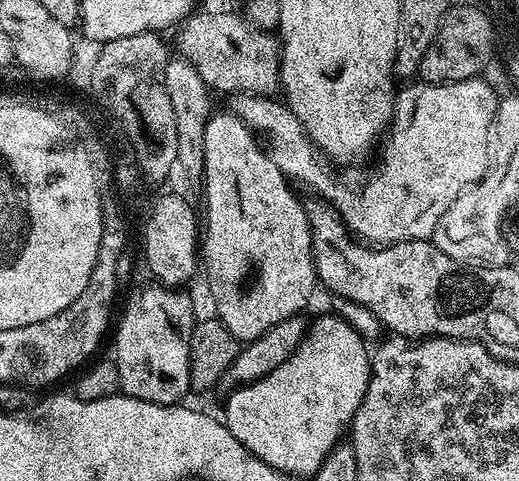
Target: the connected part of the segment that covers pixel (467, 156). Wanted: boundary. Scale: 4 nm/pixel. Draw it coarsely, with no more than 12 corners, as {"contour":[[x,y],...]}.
{"contour":[[403,87],[361,190],[283,101],[230,109],[359,241],[431,239],[488,173],[498,94]]}

